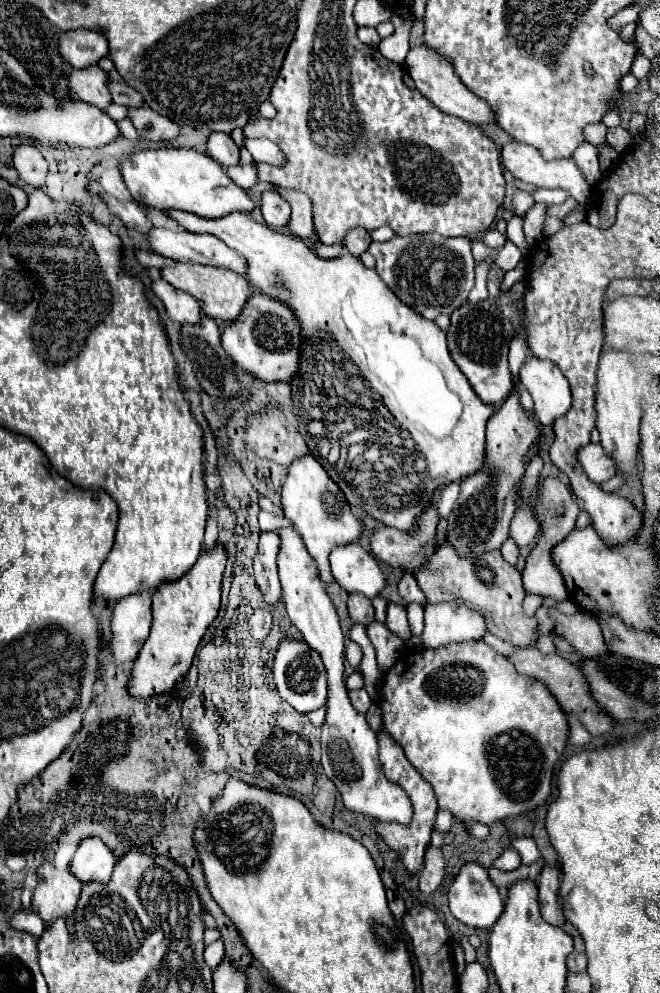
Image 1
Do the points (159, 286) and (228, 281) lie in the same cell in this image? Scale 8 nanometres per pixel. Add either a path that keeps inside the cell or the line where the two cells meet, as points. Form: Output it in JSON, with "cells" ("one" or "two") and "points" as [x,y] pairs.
{"cells":"two","points":[[162,279],[172,284],[177,290],[187,292],[187,294],[195,298],[199,302],[204,315]]}

